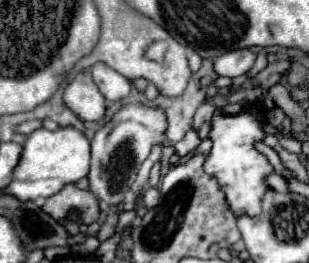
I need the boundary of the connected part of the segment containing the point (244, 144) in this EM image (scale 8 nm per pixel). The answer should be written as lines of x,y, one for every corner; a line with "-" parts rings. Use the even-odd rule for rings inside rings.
249,108
237,116
227,116
227,114
213,116
211,132
209,132
209,138
213,140
213,148
207,156
205,172
213,174
219,180
221,188
225,190
227,204
237,216
243,212
247,212
249,216
259,214
261,198
267,190
265,178
273,174
273,166
269,164
269,160
253,148
253,142
263,140
263,136
265,136
265,130
263,130
263,124
259,122
257,108

